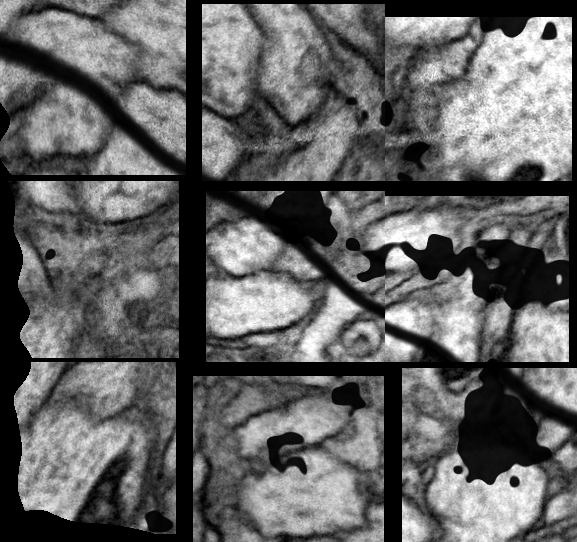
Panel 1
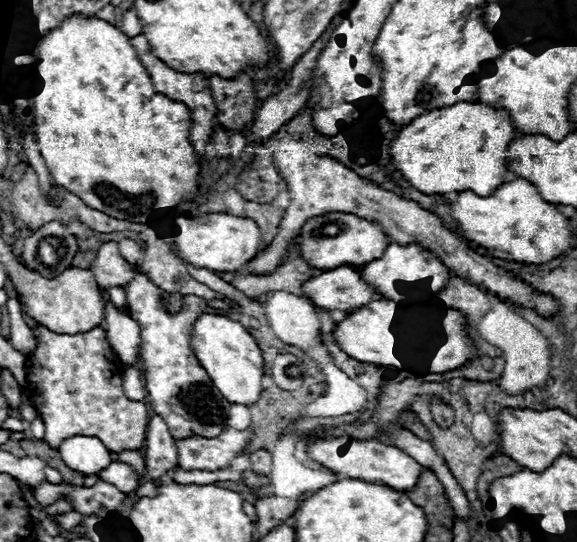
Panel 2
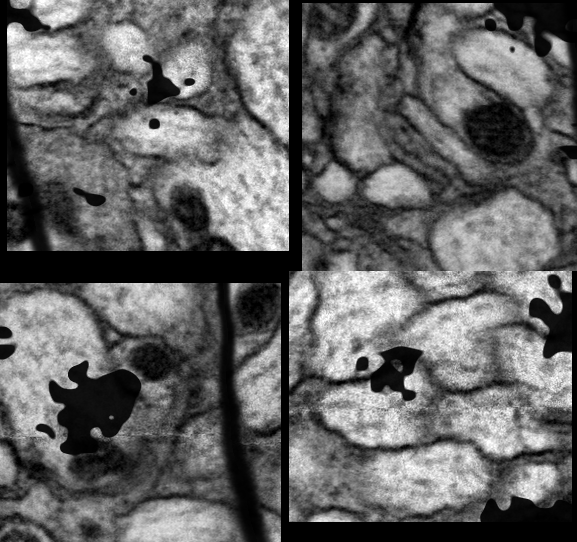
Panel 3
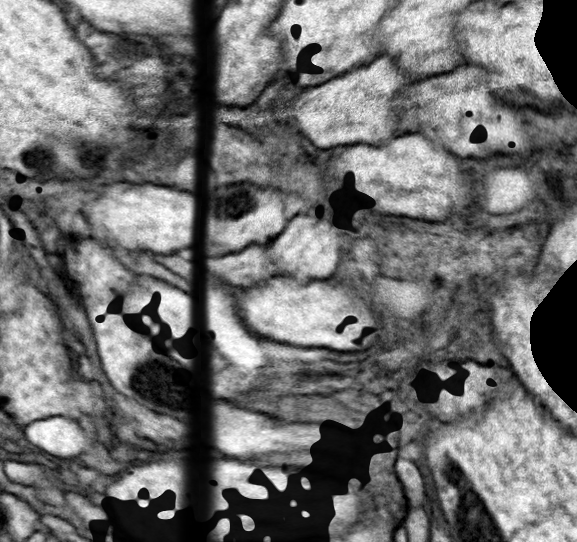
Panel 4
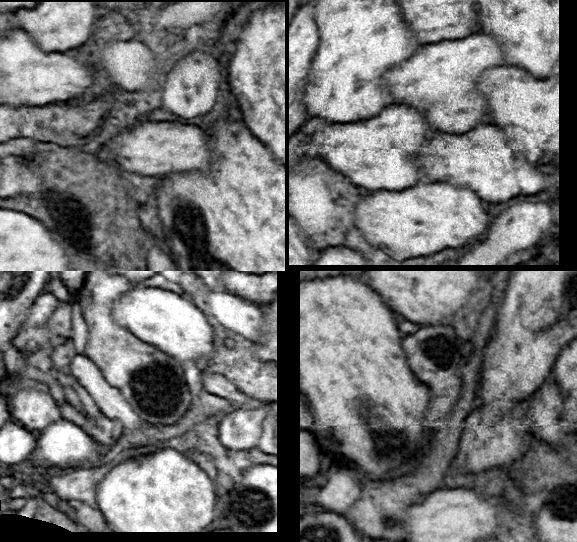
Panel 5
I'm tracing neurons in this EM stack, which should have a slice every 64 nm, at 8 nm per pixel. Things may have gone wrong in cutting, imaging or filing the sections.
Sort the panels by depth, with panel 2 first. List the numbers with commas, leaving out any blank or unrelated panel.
2, 1, 4, 3, 5

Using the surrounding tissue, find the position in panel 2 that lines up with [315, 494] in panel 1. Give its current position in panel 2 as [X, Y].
[343, 521]

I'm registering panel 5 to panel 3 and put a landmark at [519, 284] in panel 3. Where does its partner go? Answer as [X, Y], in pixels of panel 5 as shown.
[516, 25]

